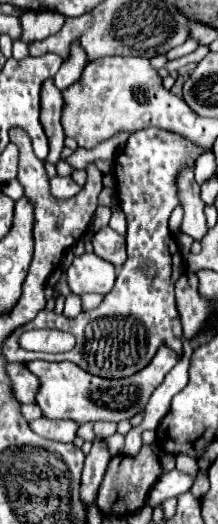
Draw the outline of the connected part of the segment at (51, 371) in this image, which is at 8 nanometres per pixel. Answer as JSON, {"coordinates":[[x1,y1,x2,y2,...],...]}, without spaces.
{"coordinates":[[160,346,152,362,142,368,140,372,132,374,130,378,124,380,108,380,100,376,92,376,90,372,84,372,72,362,44,362,44,360,34,360,28,362,30,372,34,372,42,386,36,396,38,406,42,408,46,418,68,418,78,424,82,422,96,422,96,420,110,420,110,422,120,422,120,420,130,420,134,414,142,414,150,396,154,390,162,384,164,376,180,362,180,354,168,346]]}

